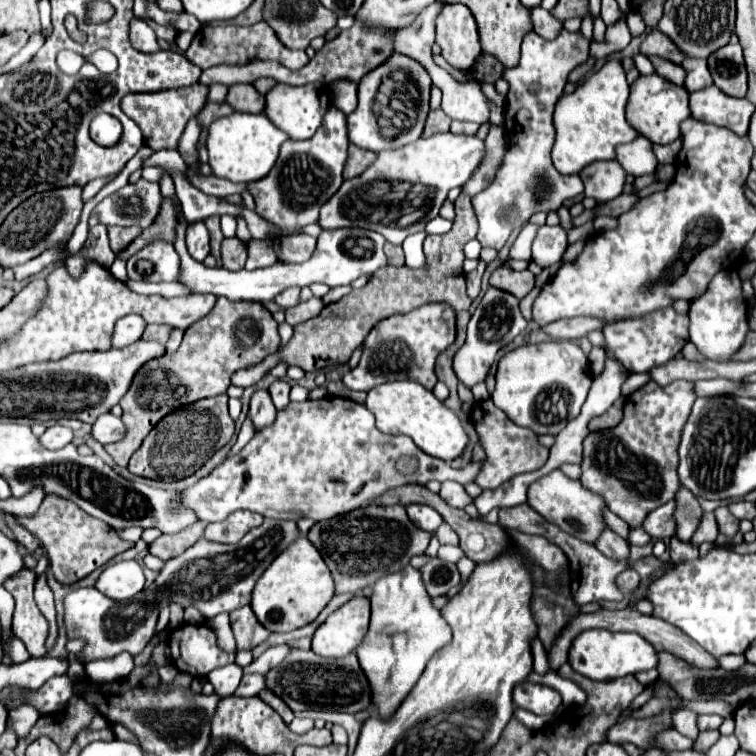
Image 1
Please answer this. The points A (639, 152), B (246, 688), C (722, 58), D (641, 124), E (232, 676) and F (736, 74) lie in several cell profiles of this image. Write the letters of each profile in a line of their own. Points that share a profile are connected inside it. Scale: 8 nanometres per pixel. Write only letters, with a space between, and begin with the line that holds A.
A
B
C F
D
E

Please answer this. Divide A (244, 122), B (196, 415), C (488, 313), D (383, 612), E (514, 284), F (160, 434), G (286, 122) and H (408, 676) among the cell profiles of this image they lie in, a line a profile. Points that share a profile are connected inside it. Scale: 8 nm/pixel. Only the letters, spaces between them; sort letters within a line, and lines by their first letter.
A
B F
C
D H
E
G

